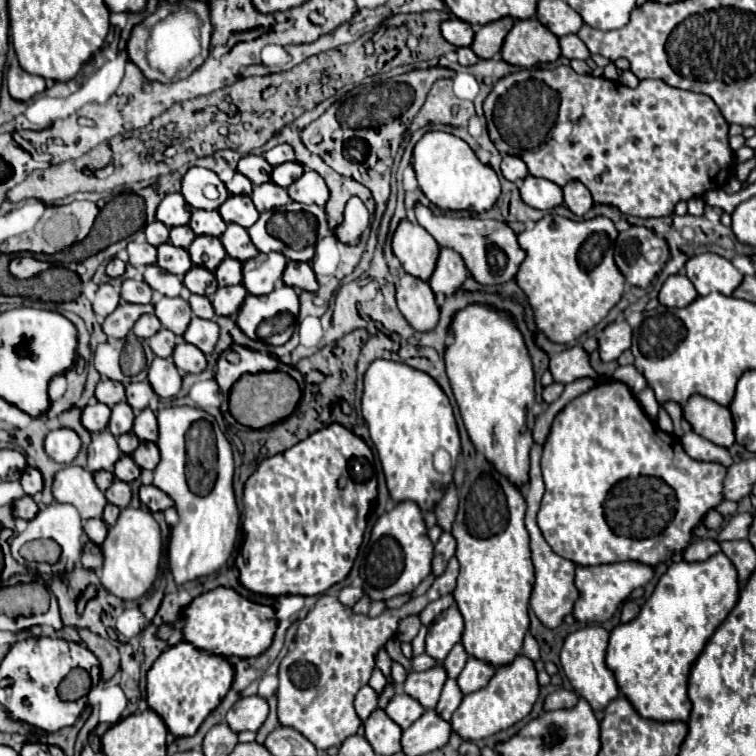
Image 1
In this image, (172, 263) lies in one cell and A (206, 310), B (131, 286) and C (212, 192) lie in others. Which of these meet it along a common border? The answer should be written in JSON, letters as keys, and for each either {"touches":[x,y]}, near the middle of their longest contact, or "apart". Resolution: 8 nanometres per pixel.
{"A":"apart","B":"apart","C":"apart"}

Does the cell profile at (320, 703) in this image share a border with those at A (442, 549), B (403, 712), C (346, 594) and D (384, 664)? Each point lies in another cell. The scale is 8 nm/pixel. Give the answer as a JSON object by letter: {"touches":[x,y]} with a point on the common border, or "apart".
{"A":{"touches":[446,566]},"B":"apart","C":{"touches":[341,603]},"D":{"touches":[375,654]}}

